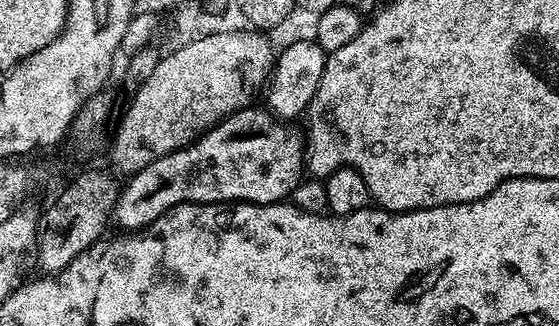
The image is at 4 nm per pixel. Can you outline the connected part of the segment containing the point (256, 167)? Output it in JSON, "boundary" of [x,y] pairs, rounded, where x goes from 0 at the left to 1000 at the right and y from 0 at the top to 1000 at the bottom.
{"boundary":[[[438,331],[420,350],[388,371],[377,393],[363,402],[342,442],[275,488],[254,528],[234,537],[229,558],[208,598],[208,632],[200,669],[222,712],[250,712],[265,696],[283,663],[327,620],[456,620],[462,632],[501,626],[521,598],[522,580],[540,555],[546,518],[540,436],[522,414],[521,383],[496,365],[478,334]]]}

